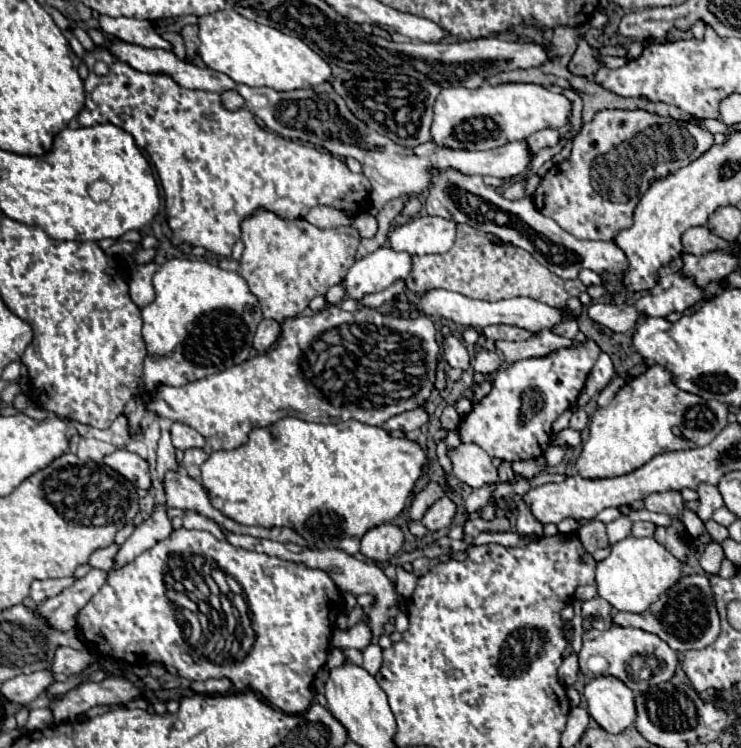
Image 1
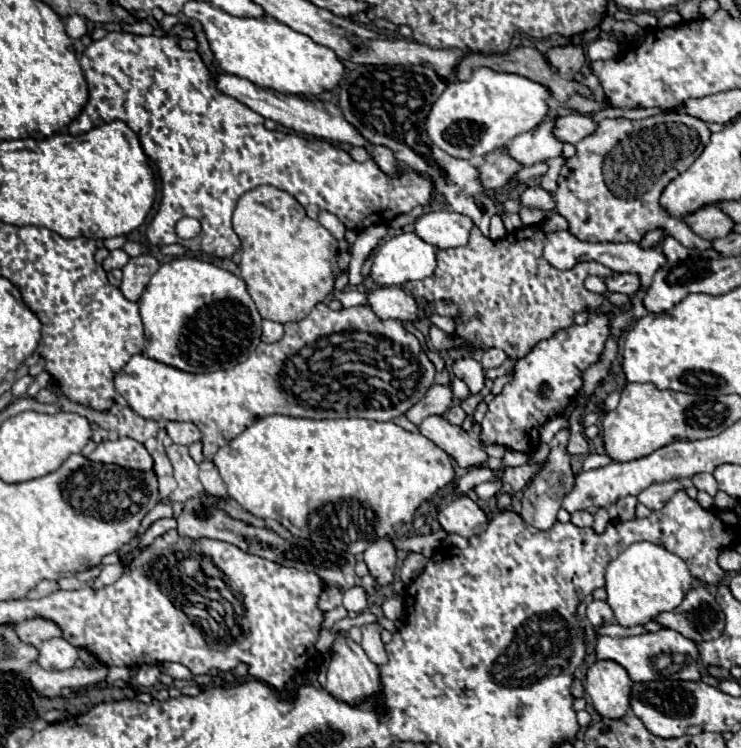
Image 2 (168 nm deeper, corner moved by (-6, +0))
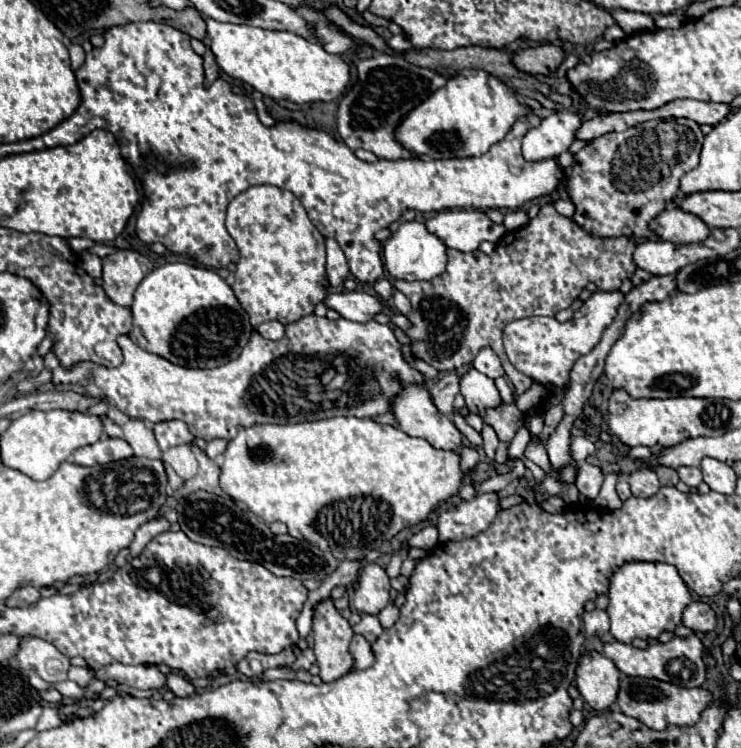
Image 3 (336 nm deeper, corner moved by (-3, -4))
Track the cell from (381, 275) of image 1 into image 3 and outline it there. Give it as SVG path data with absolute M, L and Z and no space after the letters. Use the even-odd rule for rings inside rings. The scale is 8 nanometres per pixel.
M403 222L399 226L399 230L385 240L383 244L383 258L385 258L385 268L387 272L399 280L429 280L435 278L437 274L445 272L445 264L447 264L447 246L441 242L441 238L437 238L435 234L429 234L429 230L425 228L425 222Z

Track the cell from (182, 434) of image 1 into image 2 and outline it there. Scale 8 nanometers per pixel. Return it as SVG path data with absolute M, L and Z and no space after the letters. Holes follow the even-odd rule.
M168 422L166 432L172 438L172 442L184 444L184 446L202 440L202 434L200 434L198 426L194 426L192 422Z

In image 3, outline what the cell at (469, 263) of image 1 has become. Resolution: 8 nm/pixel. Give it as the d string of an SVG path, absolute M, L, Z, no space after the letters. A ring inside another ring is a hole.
M545 204L535 216L535 220L531 220L527 226L507 232L497 242L491 254L483 254L481 250L463 254L459 250L449 248L447 250L449 262L443 274L435 276L429 282L407 282L407 280L395 282L397 290L401 290L409 298L409 302L413 300L411 304L413 308L407 316L413 326L405 332L411 338L411 350L417 358L431 364L439 372L443 372L443 370L453 370L453 368L461 370L465 368L465 364L469 366L483 346L491 346L495 354L499 356L507 378L513 382L515 394L523 394L525 390L529 390L533 380L523 378L523 374L517 372L507 360L505 350L503 350L503 328L509 322L517 318L525 318L529 314L555 316L559 310L569 308L589 282L599 284L598 288L606 292L619 290L623 280L631 278L633 272L637 270L637 266L633 266L635 246L637 246L635 240L627 236L595 238L591 232L583 230L573 220L561 216L551 204Z

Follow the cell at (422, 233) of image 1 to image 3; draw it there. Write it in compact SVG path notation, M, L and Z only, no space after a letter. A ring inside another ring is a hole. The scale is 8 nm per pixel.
M443 210L443 212L437 212L431 220L427 220L427 228L435 236L439 236L445 242L445 246L461 252L473 252L485 240L499 242L501 236L505 234L505 226L491 222L487 212L481 212L481 210Z

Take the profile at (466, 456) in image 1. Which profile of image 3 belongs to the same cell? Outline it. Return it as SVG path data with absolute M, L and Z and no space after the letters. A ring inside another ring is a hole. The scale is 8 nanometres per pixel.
M407 384L401 388L401 392L393 398L393 406L391 412L397 420L397 428L403 430L409 436L419 436L425 438L429 444L433 444L435 448L443 448L443 450L459 450L461 444L461 432L455 428L455 424L451 422L449 416L441 414L435 406L433 406L433 398L429 394L429 390L425 386L419 384Z

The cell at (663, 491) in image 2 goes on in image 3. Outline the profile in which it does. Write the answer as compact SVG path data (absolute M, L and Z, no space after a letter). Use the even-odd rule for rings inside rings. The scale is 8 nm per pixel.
M651 468L635 470L635 472L629 474L627 480L629 480L633 496L639 496L639 498L649 498L649 496L653 496L661 488L661 484L657 480L657 474Z

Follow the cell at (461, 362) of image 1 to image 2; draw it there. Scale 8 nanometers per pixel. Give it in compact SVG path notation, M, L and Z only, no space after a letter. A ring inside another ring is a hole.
M470 356L458 358L452 364L452 374L458 376L458 378L462 378L468 384L468 388L470 388L472 394L478 394L484 388L484 380L486 380L484 378L484 368L482 368L482 364L478 360L474 360Z

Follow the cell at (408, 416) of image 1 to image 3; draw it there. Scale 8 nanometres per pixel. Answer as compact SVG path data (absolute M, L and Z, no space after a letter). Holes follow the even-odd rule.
M447 374L429 388L433 402L441 414L453 412L453 400L459 394L459 382L461 382L461 374Z

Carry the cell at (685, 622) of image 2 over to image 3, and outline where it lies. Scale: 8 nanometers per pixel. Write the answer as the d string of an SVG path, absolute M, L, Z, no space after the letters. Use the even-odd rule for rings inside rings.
M691 602L683 612L683 626L697 632L711 632L717 626L717 618L713 608L703 602Z

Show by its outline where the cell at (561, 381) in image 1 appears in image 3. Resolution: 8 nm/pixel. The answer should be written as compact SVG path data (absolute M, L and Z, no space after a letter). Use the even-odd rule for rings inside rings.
M597 290L573 314L573 320L569 320L565 324L557 322L553 316L529 316L529 318L513 320L503 330L505 354L519 372L531 376L535 382L551 386L551 390L557 390L557 388L569 384L569 372L571 372L575 360L583 354L589 354L593 350L593 346L597 346L603 330L617 316L617 308L621 302L623 302L621 292Z

